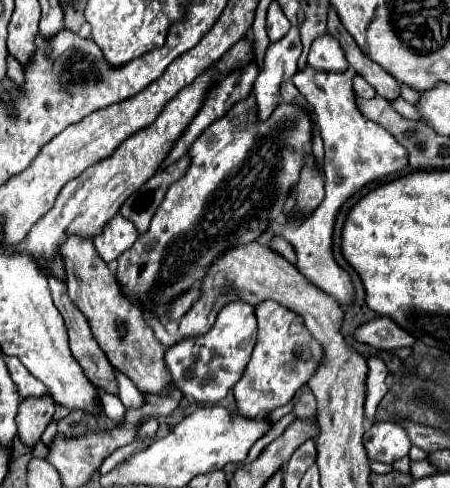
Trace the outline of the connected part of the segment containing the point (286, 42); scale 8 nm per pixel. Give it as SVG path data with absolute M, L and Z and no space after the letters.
M291 26L291 30L279 42L269 44L263 70L253 86L259 106L259 120L269 118L275 110L279 102L279 86L281 82L293 78L293 74L297 72L301 50L303 46L299 40L299 26Z

